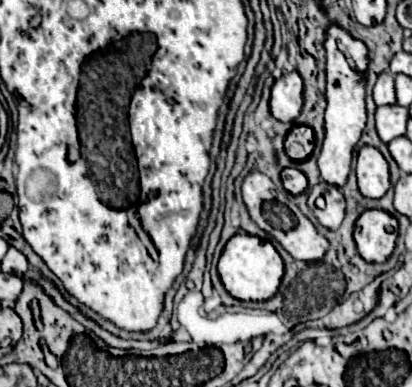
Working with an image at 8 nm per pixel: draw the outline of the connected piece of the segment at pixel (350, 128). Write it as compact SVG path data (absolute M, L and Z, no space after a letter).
M332 22L326 30L326 138L318 158L322 180L342 188L350 174L350 162L356 142L366 126L366 76L368 76L368 46L352 38L348 30Z

